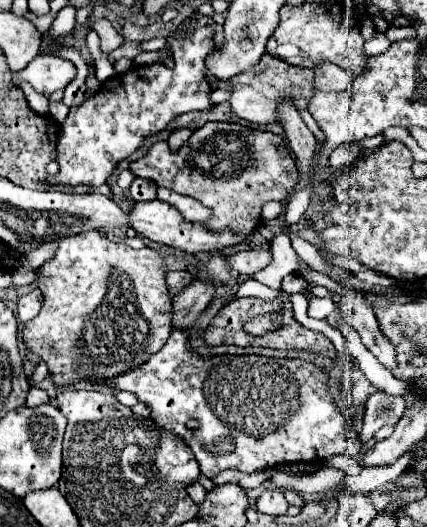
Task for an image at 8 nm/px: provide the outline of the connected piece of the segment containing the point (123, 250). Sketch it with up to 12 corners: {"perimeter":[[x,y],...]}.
{"perimeter":[[99,231],[37,269],[27,349],[57,387],[141,367],[173,329],[163,255]]}

